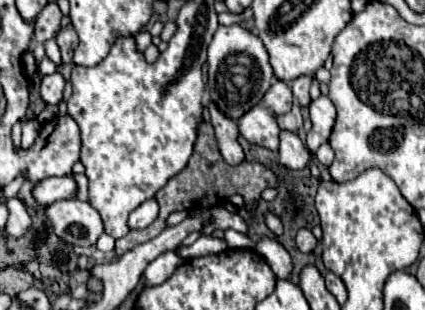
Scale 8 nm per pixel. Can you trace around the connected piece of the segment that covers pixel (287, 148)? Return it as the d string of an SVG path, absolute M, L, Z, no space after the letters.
M281 131L279 135L279 163L289 169L303 169L311 161L311 153L303 145L297 133Z

